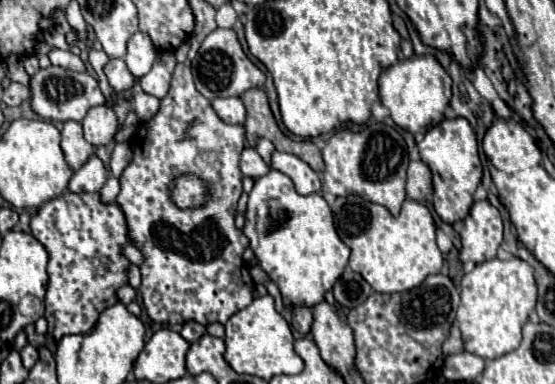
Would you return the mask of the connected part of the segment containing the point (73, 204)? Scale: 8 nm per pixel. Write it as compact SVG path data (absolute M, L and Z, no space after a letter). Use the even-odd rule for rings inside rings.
M66 191L40 207L30 221L30 235L38 239L50 255L44 311L44 319L48 321L46 337L58 343L64 335L92 333L100 313L120 301L116 291L128 285L130 261L122 253L122 247L132 241L122 207L116 201L104 203L100 193Z

